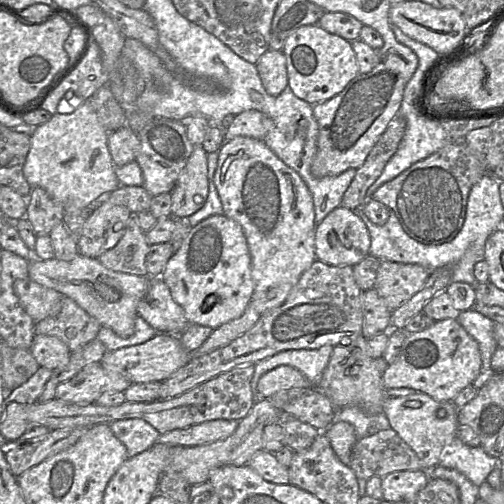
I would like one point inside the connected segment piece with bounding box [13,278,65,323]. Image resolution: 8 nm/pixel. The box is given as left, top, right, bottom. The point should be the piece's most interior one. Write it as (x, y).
(40, 302)

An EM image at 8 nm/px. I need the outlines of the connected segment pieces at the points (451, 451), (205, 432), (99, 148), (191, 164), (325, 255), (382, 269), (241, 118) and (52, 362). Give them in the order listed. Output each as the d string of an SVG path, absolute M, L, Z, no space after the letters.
M455 436L443 448L439 465L461 472L480 488L499 463L500 458L487 454L481 446L469 446Z
M210 420L160 434L156 443L186 447L210 444L233 434L238 425L237 420Z
M84 101L73 113L54 114L49 122L39 125L34 134L31 136L31 148L23 168L24 177L32 187L43 188L53 199L55 199L57 202L60 202L63 207L86 208L89 205L98 205L100 200L121 185L117 178L115 165L108 147L108 138L109 132L101 124L89 101Z
M194 145L194 150L171 192L170 217L188 218L204 206L209 193L207 156L202 145Z
M342 205L332 210L315 229L316 259L331 266L354 266L369 255L369 231L356 211Z
M381 260L373 289L394 311L425 285L430 270L419 264Z
M246 110L234 117L225 131L225 140L230 141L237 136L263 140L271 129L273 121L270 117L258 110Z
M35 335L31 352L40 367L54 371L69 363L71 351L62 340L55 336Z

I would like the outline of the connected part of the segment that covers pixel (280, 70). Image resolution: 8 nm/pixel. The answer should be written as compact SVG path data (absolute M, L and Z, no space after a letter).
M268 49L256 67L268 94L278 96L288 86L286 57L281 50Z

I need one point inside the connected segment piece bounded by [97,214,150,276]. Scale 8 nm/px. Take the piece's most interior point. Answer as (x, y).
(129, 255)

